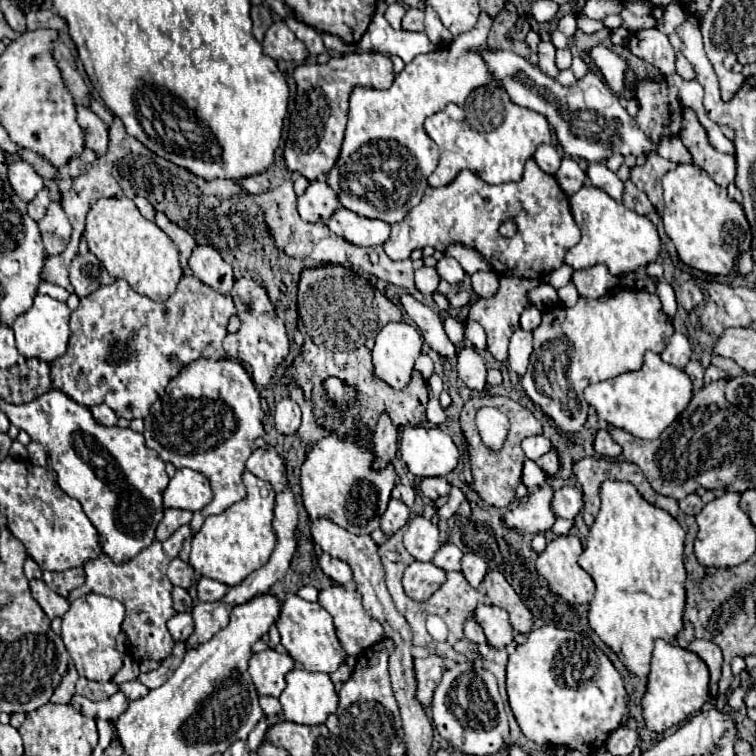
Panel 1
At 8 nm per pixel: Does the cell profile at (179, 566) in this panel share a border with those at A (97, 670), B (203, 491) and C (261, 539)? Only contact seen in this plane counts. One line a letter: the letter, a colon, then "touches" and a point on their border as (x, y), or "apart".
A: apart
B: apart
C: touches (194, 569)

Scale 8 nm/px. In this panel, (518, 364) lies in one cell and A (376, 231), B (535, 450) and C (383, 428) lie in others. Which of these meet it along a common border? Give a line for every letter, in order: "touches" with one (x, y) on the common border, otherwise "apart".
A: apart
B: apart
C: apart

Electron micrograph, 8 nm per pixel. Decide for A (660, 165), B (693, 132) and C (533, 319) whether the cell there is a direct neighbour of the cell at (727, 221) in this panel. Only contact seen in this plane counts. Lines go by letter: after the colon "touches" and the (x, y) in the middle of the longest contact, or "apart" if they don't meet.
A: touches (662, 188)
B: touches (710, 176)
C: apart

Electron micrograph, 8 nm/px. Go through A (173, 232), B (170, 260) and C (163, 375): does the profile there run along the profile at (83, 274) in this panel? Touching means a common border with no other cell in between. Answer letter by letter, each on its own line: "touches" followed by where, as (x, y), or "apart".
A: apart
B: touches (96, 257)
C: touches (91, 293)

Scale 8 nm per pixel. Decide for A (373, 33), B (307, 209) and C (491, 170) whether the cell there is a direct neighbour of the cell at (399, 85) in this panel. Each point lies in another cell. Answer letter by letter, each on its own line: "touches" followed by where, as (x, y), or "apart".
A: touches (422, 53)
B: touches (333, 189)
C: touches (439, 111)

